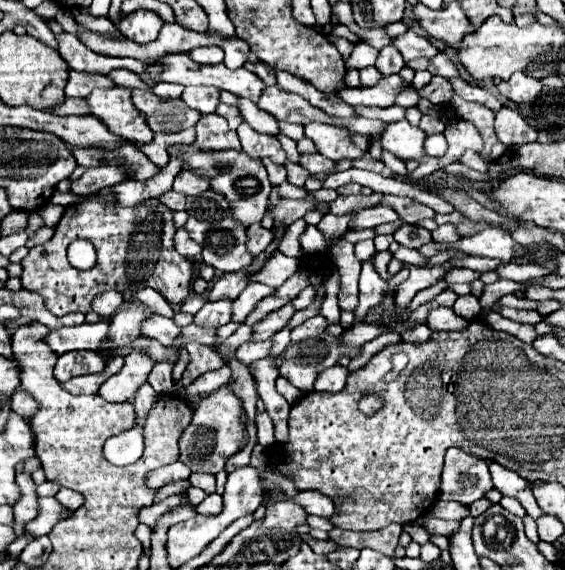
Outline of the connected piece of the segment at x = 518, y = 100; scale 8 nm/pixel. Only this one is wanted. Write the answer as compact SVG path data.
M521 72L513 74L507 82L495 84L495 88L499 90L499 94L503 94L507 100L513 100L515 104L527 104L527 102L535 100L539 96L539 92L543 90L543 86L537 78L529 78Z

